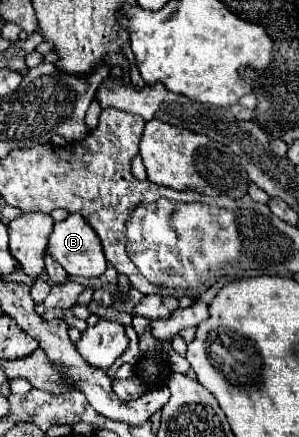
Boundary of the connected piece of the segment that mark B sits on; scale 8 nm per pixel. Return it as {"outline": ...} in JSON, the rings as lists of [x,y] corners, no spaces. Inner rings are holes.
{"outline":[[[70,214],[66,220],[54,224],[54,230],[52,230],[50,242],[48,242],[48,252],[70,276],[92,278],[92,276],[102,276],[106,270],[106,258],[104,258],[100,238],[96,236],[96,232],[86,224],[86,220],[80,214]]]}

